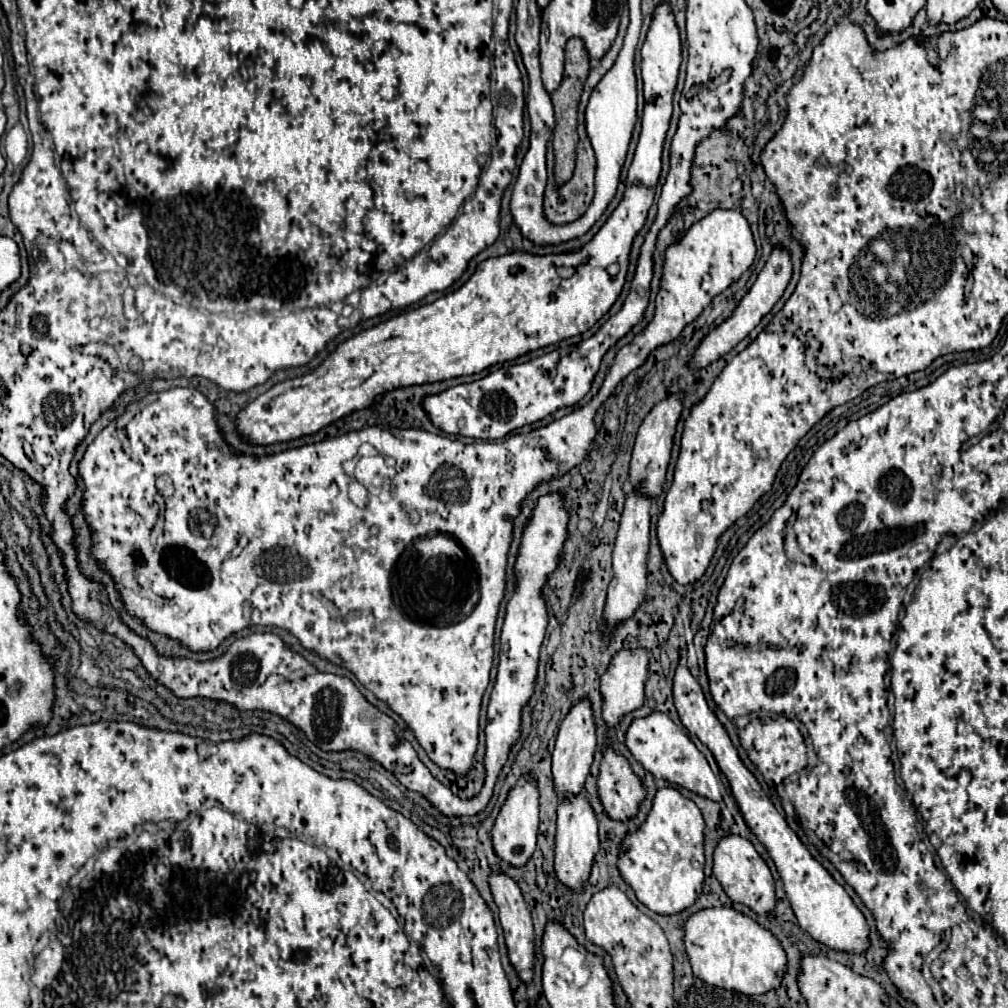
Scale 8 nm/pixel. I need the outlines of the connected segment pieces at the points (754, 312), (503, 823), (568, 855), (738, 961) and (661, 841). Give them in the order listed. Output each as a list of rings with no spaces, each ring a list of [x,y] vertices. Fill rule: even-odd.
[[[779,245],[773,247],[773,251],[771,251],[771,255],[769,255],[769,259],[767,259],[767,263],[765,263],[765,267],[763,267],[761,273],[757,275],[757,281],[755,281],[753,287],[749,289],[749,293],[741,299],[741,303],[737,305],[737,309],[733,311],[733,315],[731,315],[725,323],[721,323],[717,329],[713,329],[713,331],[701,341],[699,349],[695,351],[695,355],[693,355],[693,359],[691,359],[691,367],[695,367],[695,369],[707,367],[711,361],[715,361],[715,359],[719,359],[721,355],[729,353],[741,339],[745,339],[745,337],[749,335],[749,331],[755,329],[757,323],[759,323],[759,321],[773,309],[773,305],[781,299],[785,287],[787,287],[789,281],[791,281],[791,275],[793,275],[791,253],[789,253],[787,249],[783,249],[783,247],[779,247]]]
[[[527,775],[527,785],[517,787],[509,791],[509,797],[493,825],[493,849],[497,857],[501,857],[505,863],[513,867],[523,867],[533,851],[535,851],[535,839],[537,839],[537,827],[539,827],[539,793],[535,787],[535,781],[531,775]]]
[[[585,795],[567,797],[557,807],[557,835],[555,835],[555,873],[559,883],[565,883],[569,891],[583,891],[589,875],[593,857],[599,851],[599,837],[597,837],[597,819]]]
[[[703,909],[689,917],[685,923],[685,949],[693,967],[693,973],[709,985],[739,991],[743,995],[763,995],[777,989],[785,977],[787,953],[781,941],[751,917],[727,909]]]
[[[659,789],[645,823],[621,843],[619,871],[633,887],[637,899],[659,915],[689,909],[701,895],[705,881],[705,821],[699,807],[677,789]]]

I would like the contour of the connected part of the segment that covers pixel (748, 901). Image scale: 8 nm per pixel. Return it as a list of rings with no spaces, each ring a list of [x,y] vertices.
[[[727,835],[719,841],[715,849],[715,857],[713,857],[713,875],[717,875],[717,881],[721,883],[725,893],[731,897],[731,901],[743,903],[751,907],[755,913],[769,913],[773,909],[775,885],[773,885],[771,871],[747,839],[739,835]]]

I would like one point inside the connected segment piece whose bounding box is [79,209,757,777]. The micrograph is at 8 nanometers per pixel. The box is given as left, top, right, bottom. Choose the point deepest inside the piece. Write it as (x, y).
(388, 598)

